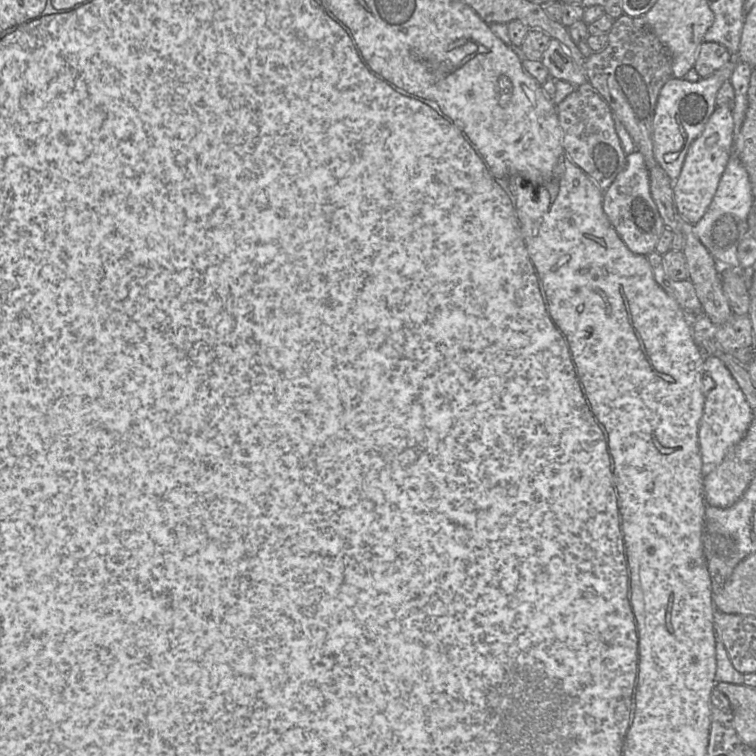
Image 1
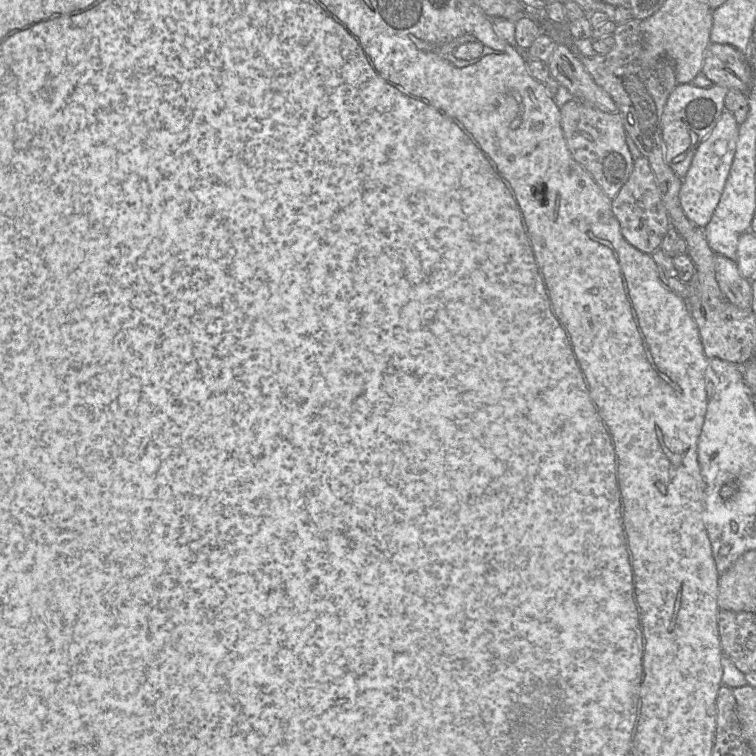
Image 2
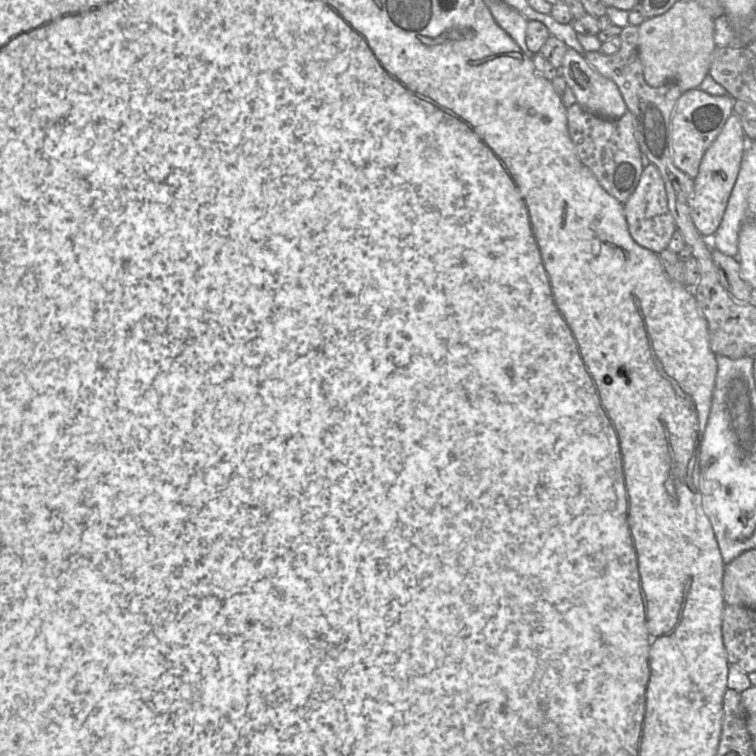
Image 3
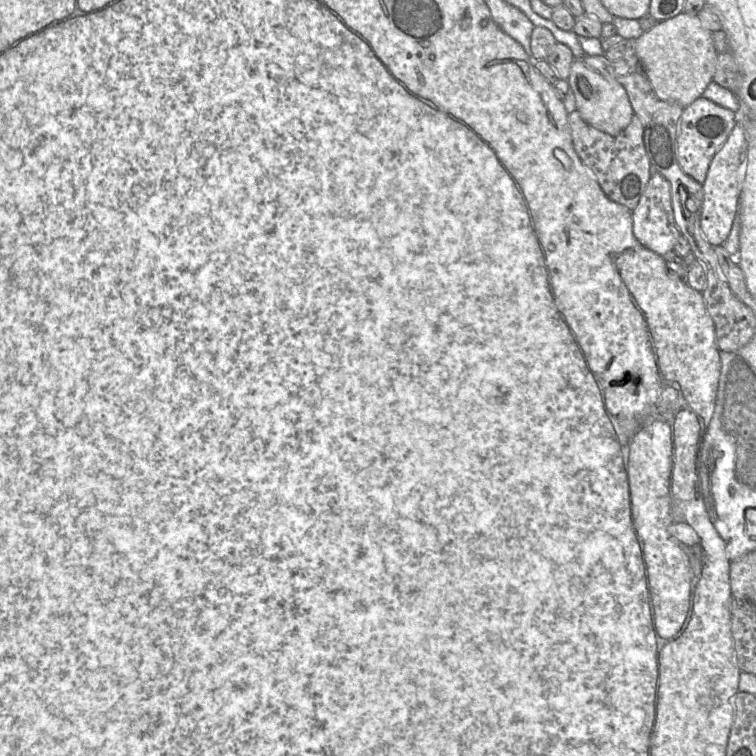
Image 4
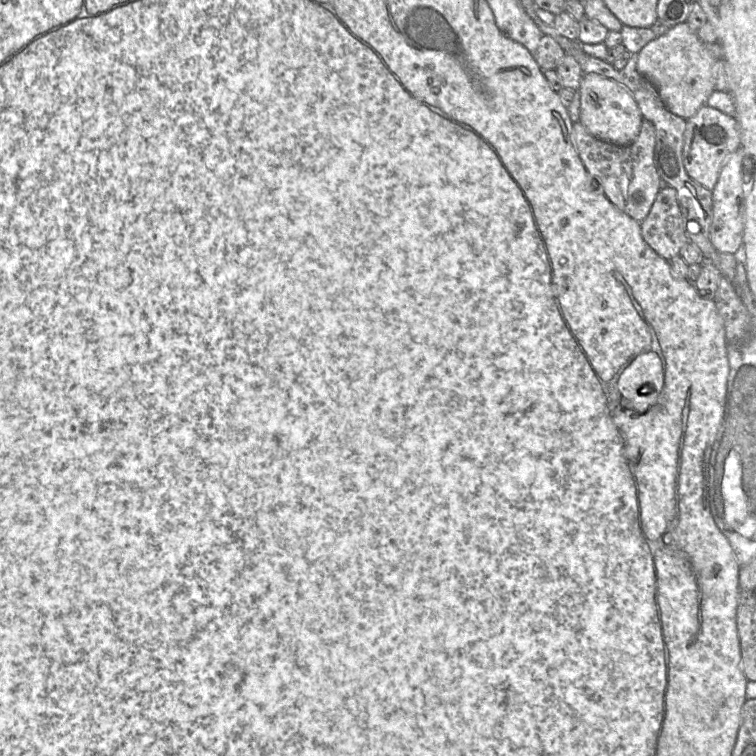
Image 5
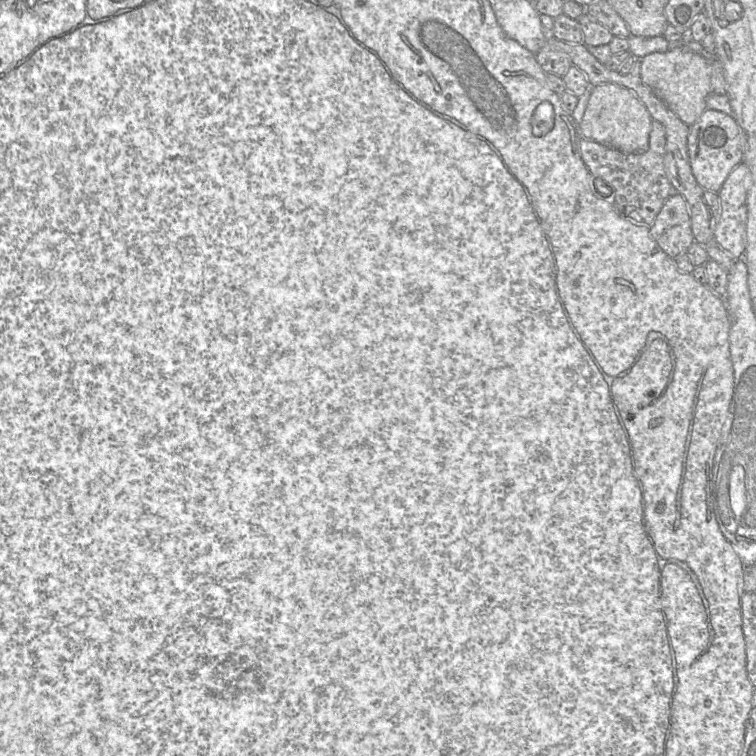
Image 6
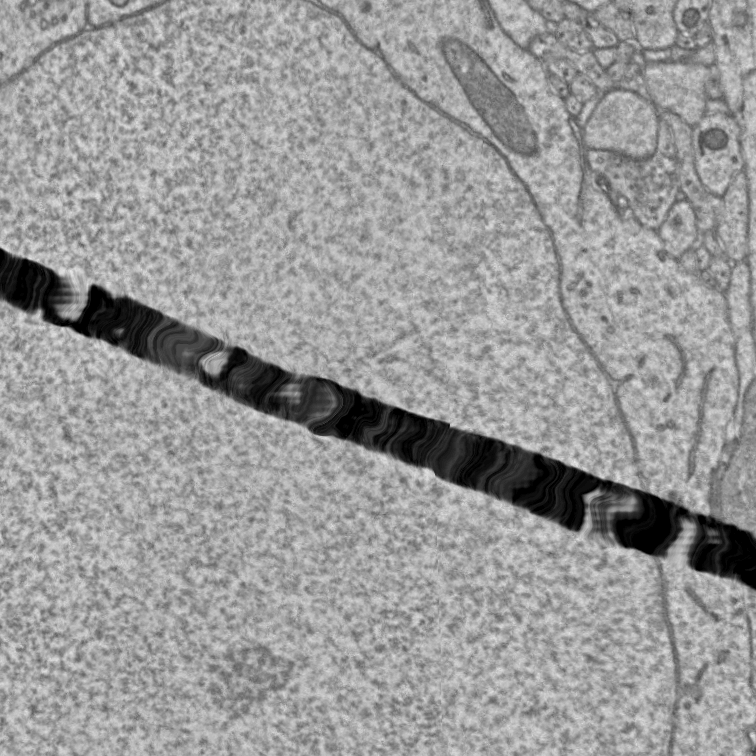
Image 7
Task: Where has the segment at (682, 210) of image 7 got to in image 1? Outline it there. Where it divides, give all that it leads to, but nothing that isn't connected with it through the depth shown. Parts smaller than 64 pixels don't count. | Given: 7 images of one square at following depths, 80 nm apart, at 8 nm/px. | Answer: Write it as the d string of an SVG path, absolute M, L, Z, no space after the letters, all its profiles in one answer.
M634 151L626 155L624 169L617 175L612 184L606 190L603 190L602 203L610 224L620 240L632 253L647 257L647 255L655 251L665 225L652 198L649 172L640 152Z

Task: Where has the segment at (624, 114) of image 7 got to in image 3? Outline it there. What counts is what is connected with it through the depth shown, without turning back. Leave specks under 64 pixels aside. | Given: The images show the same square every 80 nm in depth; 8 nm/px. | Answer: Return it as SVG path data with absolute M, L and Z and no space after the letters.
M568 48L563 57L562 65L557 70L558 76L561 76L566 81L567 86L575 95L576 102L585 111L611 120L619 119L628 111L618 86L612 80L598 73L572 48Z

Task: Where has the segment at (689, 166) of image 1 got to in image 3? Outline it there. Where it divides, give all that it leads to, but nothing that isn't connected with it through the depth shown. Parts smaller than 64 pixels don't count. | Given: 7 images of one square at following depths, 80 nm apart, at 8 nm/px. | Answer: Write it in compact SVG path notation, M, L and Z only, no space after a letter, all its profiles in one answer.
M732 114L721 133L705 152L699 172L693 179L694 189L689 199L690 213L695 227L705 238L711 238L721 224L739 174L746 138L740 120Z

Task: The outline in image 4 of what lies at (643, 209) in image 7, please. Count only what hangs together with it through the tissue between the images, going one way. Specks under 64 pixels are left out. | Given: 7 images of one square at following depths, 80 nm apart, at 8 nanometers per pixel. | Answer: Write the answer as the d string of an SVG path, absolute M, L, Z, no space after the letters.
M578 110L568 114L570 134L574 149L598 182L602 191L612 201L634 210L651 176L651 166L643 142L643 127L637 115L618 135L602 132L586 123Z

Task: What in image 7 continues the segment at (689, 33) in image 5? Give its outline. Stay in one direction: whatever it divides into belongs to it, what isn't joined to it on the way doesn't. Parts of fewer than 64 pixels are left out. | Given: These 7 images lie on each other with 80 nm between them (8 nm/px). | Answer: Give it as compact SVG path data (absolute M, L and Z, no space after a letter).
M650 61L643 67L643 79L655 107L678 115L692 128L706 114L705 83L709 73L710 67L686 61Z

